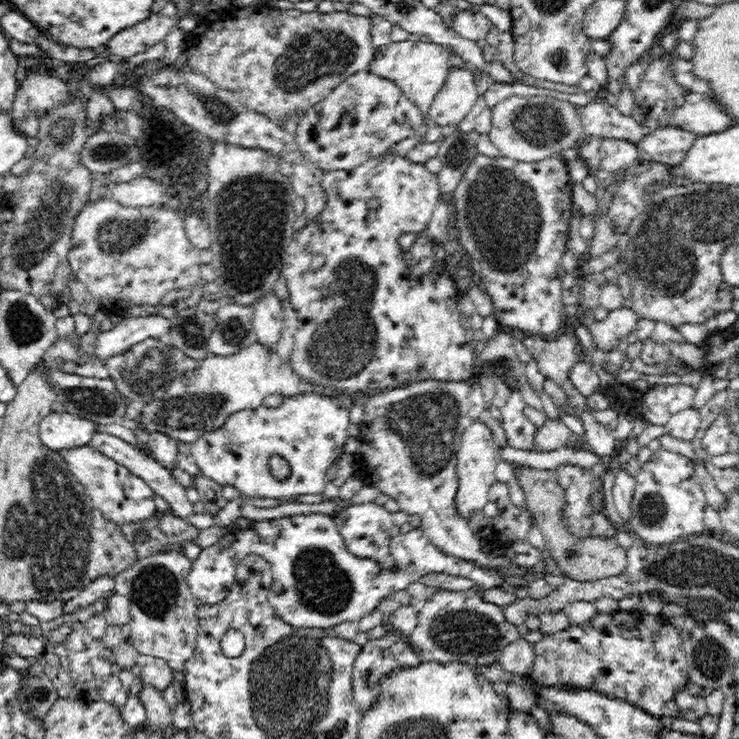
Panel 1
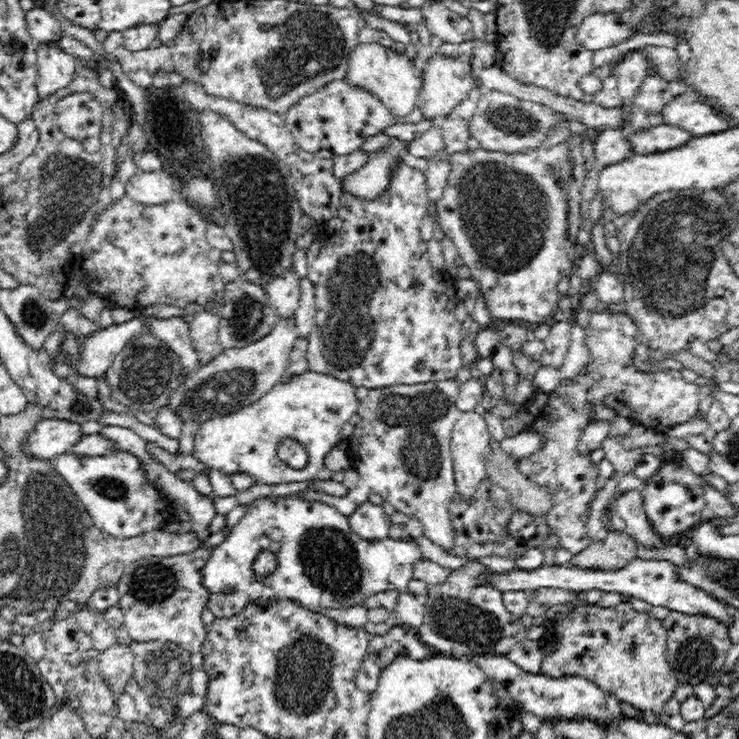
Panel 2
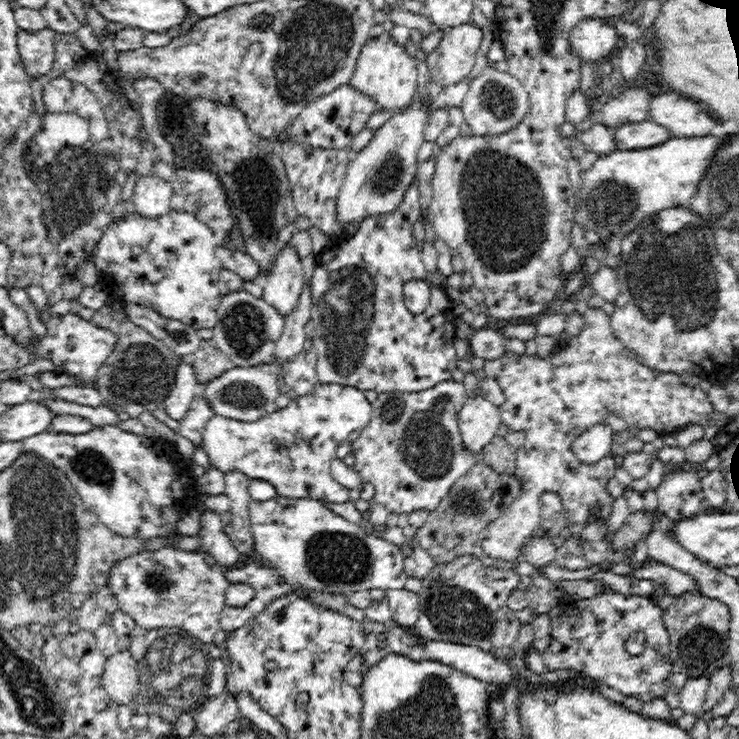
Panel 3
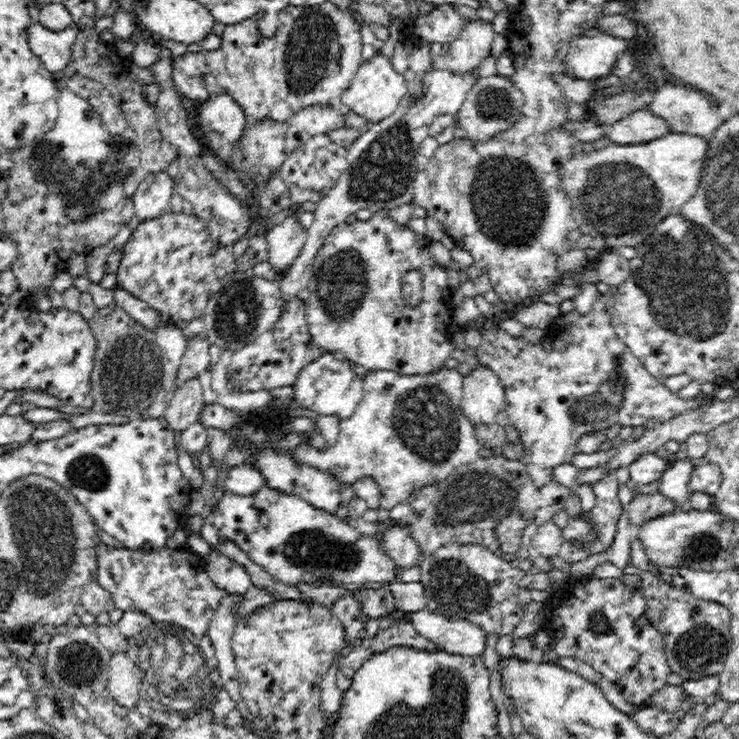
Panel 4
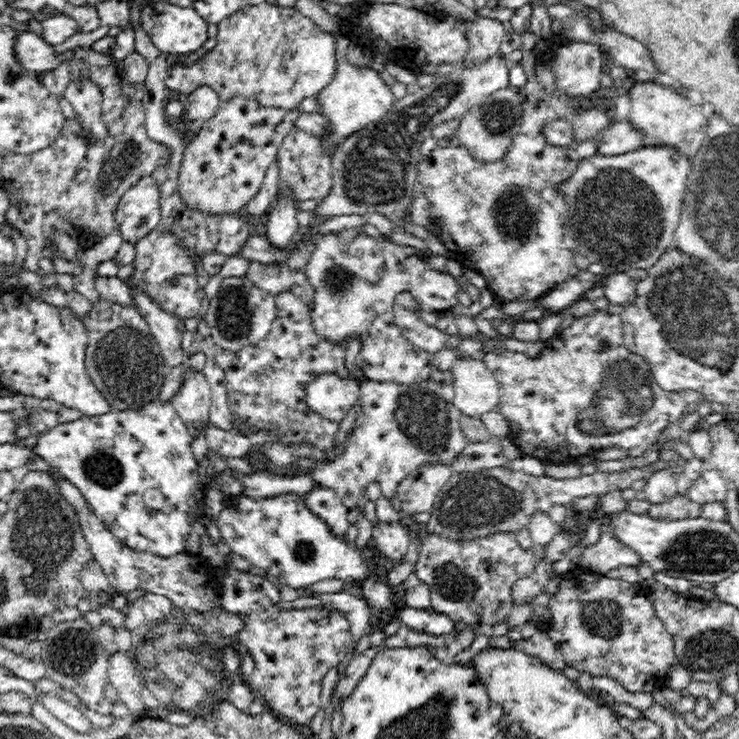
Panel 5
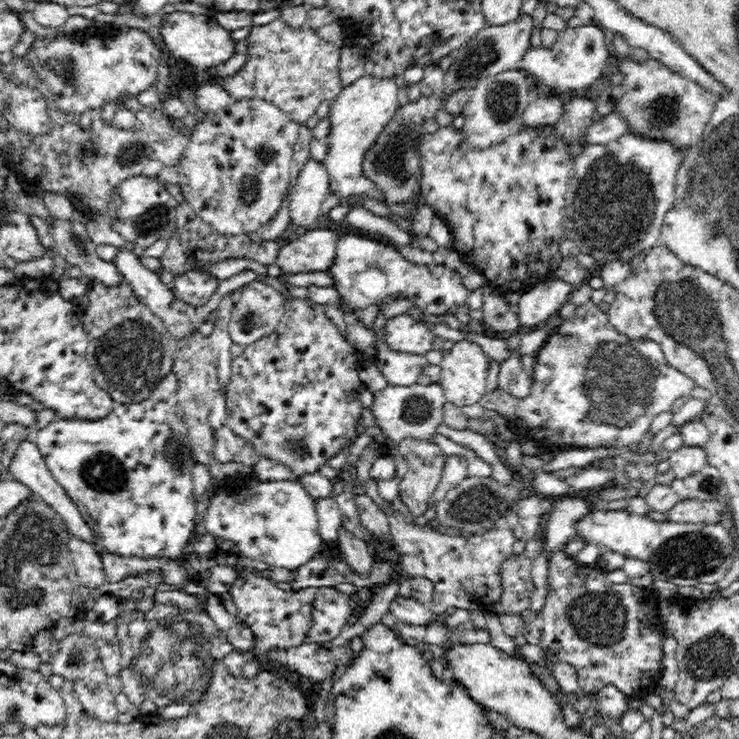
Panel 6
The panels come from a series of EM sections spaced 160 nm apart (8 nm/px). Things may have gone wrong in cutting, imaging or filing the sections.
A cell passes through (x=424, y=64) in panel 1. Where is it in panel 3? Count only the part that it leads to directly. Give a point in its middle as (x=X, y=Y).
(x=389, y=72)

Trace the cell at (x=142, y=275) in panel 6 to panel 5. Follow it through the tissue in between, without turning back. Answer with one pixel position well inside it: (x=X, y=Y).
(x=176, y=343)

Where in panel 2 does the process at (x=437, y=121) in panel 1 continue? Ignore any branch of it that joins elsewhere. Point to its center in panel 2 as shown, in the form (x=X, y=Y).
(x=447, y=79)

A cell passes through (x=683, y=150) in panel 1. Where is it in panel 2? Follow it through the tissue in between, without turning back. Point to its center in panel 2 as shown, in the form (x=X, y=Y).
(x=663, y=137)

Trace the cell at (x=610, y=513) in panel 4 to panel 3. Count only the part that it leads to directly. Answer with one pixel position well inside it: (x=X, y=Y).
(x=557, y=398)

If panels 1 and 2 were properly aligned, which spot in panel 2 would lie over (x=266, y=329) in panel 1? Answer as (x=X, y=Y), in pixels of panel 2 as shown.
(x=284, y=323)

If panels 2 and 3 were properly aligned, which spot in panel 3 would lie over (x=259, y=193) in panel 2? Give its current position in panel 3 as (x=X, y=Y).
(x=263, y=202)

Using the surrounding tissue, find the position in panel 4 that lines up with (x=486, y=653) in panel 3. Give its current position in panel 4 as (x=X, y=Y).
(x=495, y=640)

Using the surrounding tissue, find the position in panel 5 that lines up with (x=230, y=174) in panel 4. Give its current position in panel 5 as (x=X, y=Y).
(x=213, y=174)

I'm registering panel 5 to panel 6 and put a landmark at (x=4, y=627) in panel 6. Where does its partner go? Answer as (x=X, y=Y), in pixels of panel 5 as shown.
(x=4, y=617)

